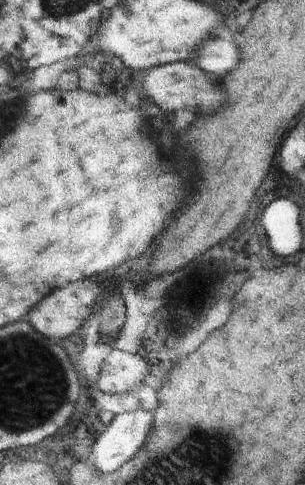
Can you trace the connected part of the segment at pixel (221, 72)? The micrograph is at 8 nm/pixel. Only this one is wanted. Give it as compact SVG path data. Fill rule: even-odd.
M214 36L204 43L195 62L208 73L226 77L240 65L241 45L236 39Z

